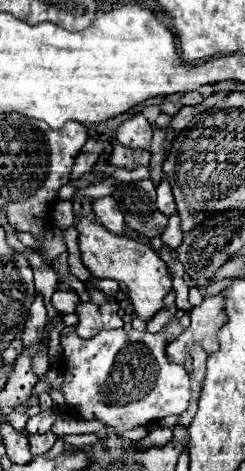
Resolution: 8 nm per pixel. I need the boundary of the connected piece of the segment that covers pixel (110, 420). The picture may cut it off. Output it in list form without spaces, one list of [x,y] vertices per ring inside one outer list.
[[[173,317],[163,331],[159,333],[147,333],[147,331],[127,331],[127,329],[115,329],[115,331],[101,331],[99,335],[91,339],[83,339],[77,333],[69,333],[61,337],[63,347],[63,385],[61,393],[65,397],[69,415],[83,419],[83,421],[101,421],[107,427],[129,431],[135,427],[145,427],[153,421],[165,419],[169,415],[181,415],[189,407],[191,399],[191,379],[187,371],[181,365],[171,365],[165,357],[167,339],[175,339],[181,333],[179,319]]]

